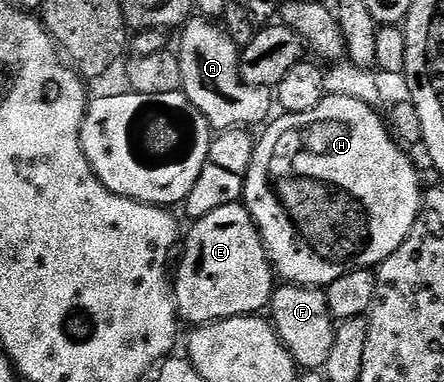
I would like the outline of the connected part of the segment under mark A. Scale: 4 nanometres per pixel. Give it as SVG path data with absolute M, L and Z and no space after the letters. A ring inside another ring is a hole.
M192 17L183 24L181 28L179 43L177 48L179 64L181 65L181 81L183 94L201 109L201 113L212 125L212 128L219 131L229 131L232 129L255 129L255 126L266 124L272 118L271 103L273 107L273 95L268 88L245 85L239 72L239 53L241 47L235 44L226 27L220 25L211 17Z

